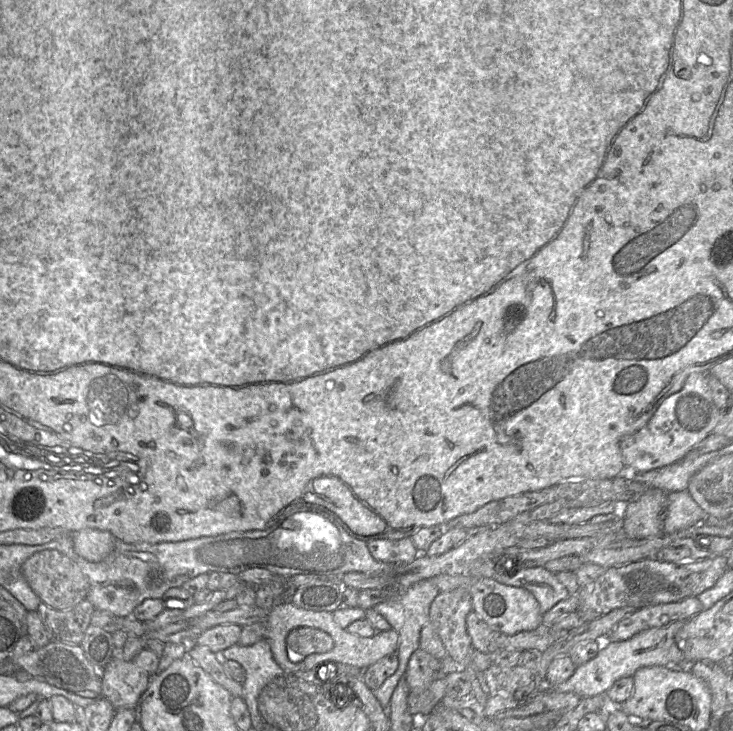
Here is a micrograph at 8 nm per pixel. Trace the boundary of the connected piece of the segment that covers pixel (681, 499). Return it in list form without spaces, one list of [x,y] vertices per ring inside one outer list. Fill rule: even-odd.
[[[687,490],[668,493],[663,533],[674,534],[697,526],[706,516]]]

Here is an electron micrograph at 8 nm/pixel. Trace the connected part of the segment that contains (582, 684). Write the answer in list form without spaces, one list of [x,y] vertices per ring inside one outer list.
[[[675,621],[662,627],[646,629],[627,640],[604,639],[597,655],[577,666],[568,680],[555,686],[547,681],[543,690],[555,689],[560,692],[574,692],[582,698],[593,697],[605,694],[617,680],[632,677],[642,667],[684,664],[684,654],[675,641],[675,636],[684,623],[685,621]]]

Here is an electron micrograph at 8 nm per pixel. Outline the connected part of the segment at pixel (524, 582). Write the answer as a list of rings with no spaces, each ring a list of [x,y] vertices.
[[[543,566],[523,568],[512,574],[496,572],[491,578],[505,585],[523,587],[528,590],[538,602],[541,614],[570,596],[555,574]]]

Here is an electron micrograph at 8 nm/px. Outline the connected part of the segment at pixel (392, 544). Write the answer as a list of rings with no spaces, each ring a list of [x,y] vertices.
[[[411,537],[399,540],[375,539],[366,543],[376,560],[390,565],[410,563],[420,554]]]

